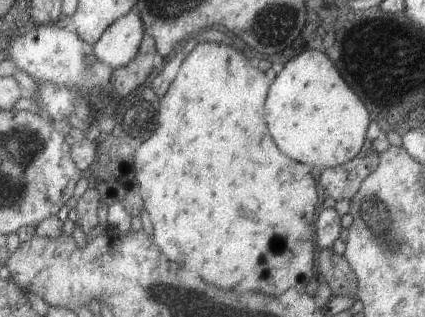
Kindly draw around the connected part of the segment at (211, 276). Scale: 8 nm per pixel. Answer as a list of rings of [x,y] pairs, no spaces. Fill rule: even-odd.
[[[202,40],[188,53],[181,62],[178,71],[168,86],[164,96],[160,98],[156,127],[146,140],[136,147],[133,155],[135,164],[134,175],[140,190],[143,206],[147,211],[148,220],[152,224],[152,236],[161,240],[161,252],[169,252],[173,262],[200,276],[207,284],[220,289],[234,290],[235,293],[263,293],[277,296],[286,290],[293,289],[303,293],[306,283],[313,274],[313,238],[315,228],[315,204],[317,204],[317,188],[311,175],[309,165],[290,159],[278,148],[267,134],[263,122],[263,100],[267,96],[269,80],[263,71],[258,70],[255,62],[245,59],[243,53],[234,46],[215,44]]]

